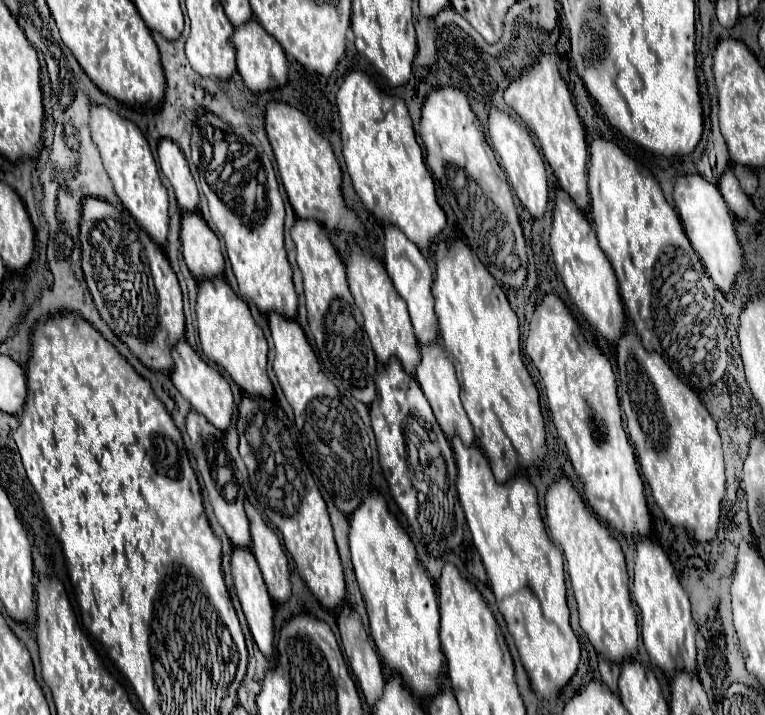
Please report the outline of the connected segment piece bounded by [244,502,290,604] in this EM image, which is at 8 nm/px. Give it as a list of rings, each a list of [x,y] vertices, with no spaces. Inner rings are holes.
[[[246,502],[244,506],[250,520],[250,532],[254,542],[252,552],[260,564],[264,582],[268,586],[268,594],[274,602],[284,604],[290,600],[290,570],[284,548],[278,536],[266,526],[262,516],[254,510],[254,506],[250,502]]]

